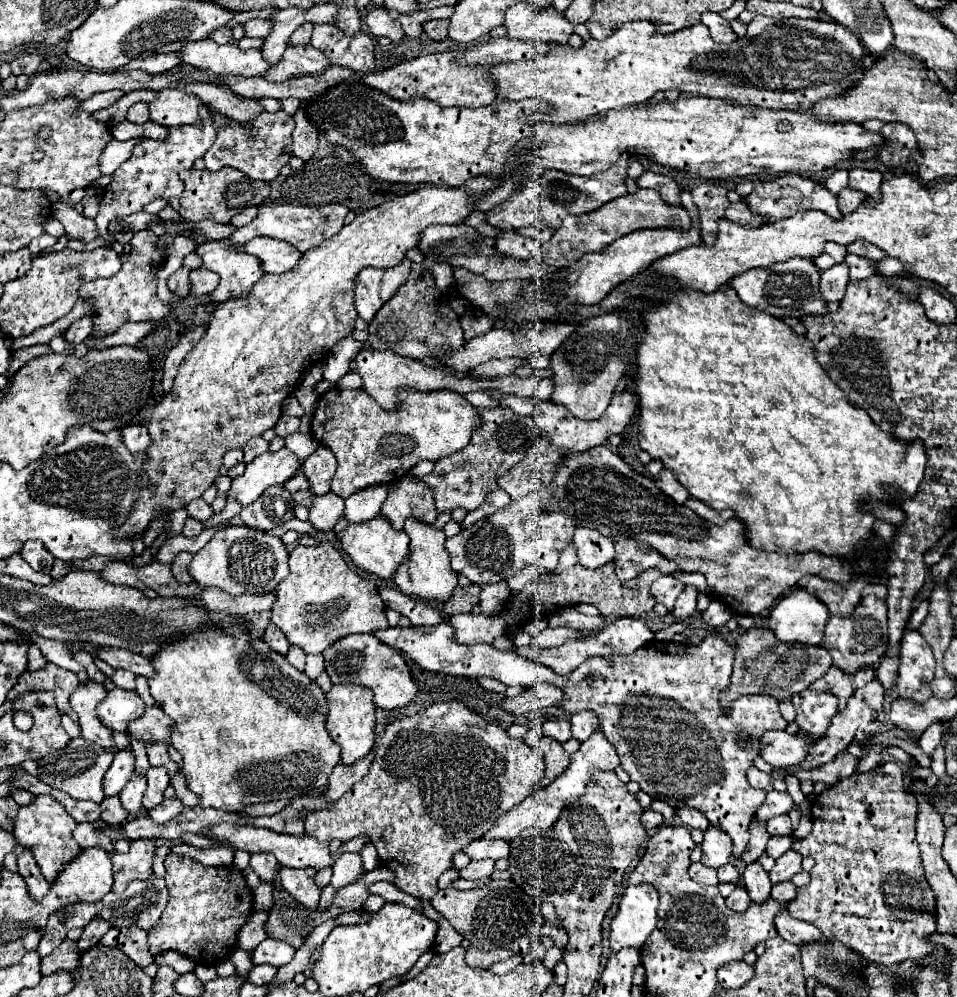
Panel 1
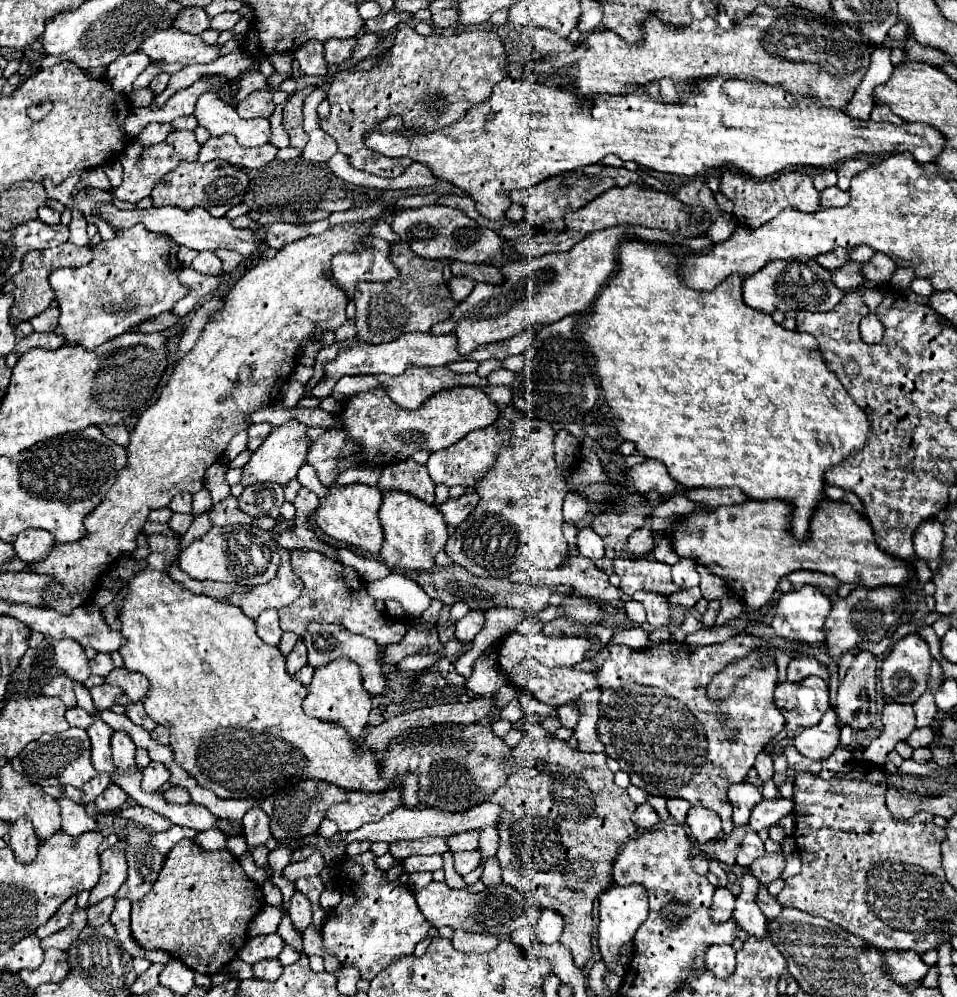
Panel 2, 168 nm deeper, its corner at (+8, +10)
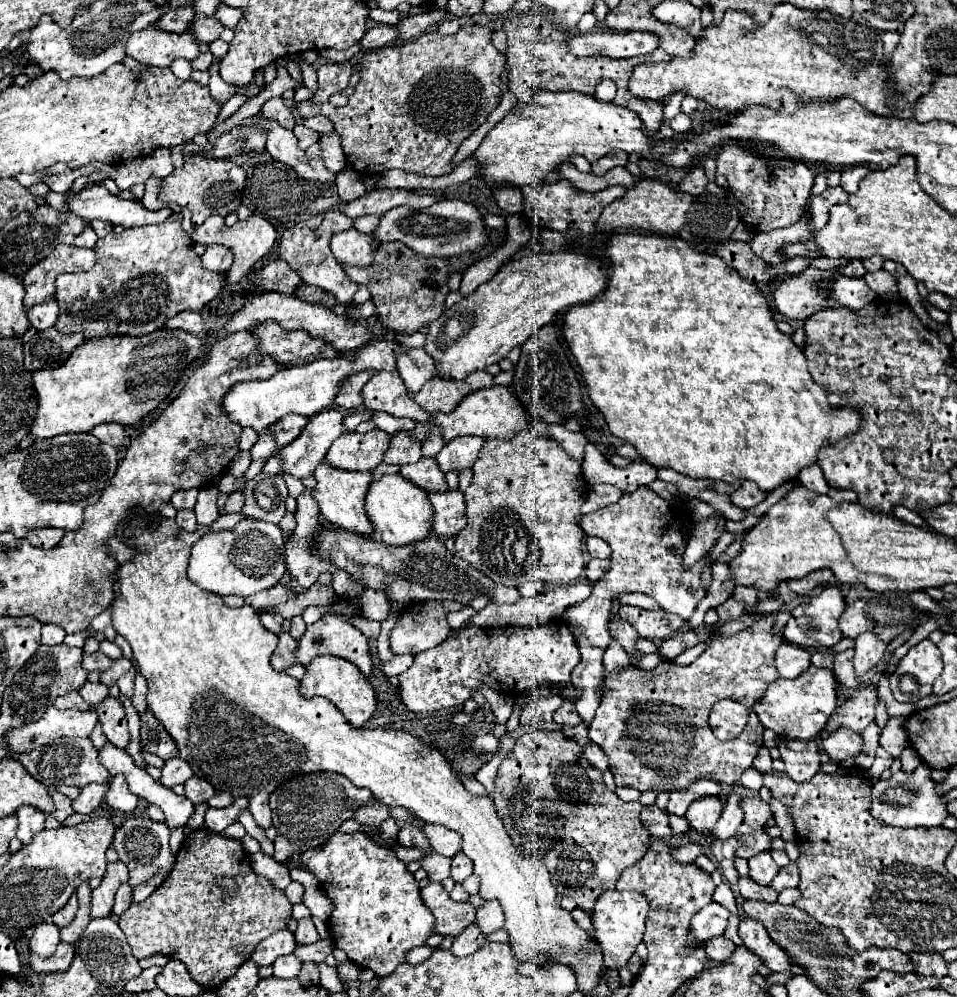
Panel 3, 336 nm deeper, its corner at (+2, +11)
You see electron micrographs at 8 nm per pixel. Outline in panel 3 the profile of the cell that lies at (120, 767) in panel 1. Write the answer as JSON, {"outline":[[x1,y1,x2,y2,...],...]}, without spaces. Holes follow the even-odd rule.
{"outline":[[98,783,86,785,80,791,80,797,72,803,74,813,84,813,86,815,86,813,92,813,94,809,98,809,104,795,106,795,106,791,108,791,108,785,98,785]]}

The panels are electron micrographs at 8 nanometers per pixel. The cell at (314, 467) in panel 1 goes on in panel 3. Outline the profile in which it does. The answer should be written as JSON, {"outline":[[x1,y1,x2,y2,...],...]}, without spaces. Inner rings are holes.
{"outline":[[380,429,368,431,364,435,356,431,344,433,332,443,326,461,346,471,372,471,384,461,390,439,392,437]]}

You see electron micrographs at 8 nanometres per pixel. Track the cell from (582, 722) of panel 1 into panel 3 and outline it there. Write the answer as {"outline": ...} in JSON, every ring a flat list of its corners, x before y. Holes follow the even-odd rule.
{"outline":[[566,699,566,701,556,709,556,713,554,713,554,723,558,723,558,725,572,725,572,727,574,727,574,725,580,725,582,719,578,717,576,705]]}

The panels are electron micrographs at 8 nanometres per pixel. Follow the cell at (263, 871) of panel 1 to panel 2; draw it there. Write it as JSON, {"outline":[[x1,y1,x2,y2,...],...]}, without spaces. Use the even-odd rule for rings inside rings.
{"outline":[[254,806,246,812,246,816,242,818,242,826,244,826,248,850,256,846,264,846,266,840,270,838,270,822,268,822,266,812,260,810,260,806]]}

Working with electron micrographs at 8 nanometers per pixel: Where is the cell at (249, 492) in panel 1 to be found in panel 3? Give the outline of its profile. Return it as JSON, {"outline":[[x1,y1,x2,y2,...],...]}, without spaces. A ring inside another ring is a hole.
{"outline":[[324,409,314,417,314,421,308,421,302,435,280,453,284,459,284,473,290,473,298,479,312,475,336,437,346,433,342,421,344,415,336,409]]}

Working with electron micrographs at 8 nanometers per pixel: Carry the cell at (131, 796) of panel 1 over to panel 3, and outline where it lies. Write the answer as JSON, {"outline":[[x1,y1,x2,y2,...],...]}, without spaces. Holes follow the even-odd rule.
{"outline":[[106,697,98,705,94,705,98,713,98,721,102,723,102,731,114,743,118,749,126,749,130,733,128,733,128,723,126,723,126,713,122,703,116,697]]}

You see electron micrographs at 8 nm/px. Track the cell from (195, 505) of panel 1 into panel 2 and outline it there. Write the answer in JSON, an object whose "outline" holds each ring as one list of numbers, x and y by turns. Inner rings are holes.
{"outline":[[182,492,176,494,168,506,172,512,182,512,182,514,190,514,192,512,192,494,190,492]]}

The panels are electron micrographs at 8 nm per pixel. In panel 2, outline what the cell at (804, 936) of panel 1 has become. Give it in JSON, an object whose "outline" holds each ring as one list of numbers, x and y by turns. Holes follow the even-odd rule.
{"outline":[[764,886,760,888,758,904,760,904,760,908,762,908,762,912,764,912,764,916,766,916,768,920,774,920,774,918,782,912,782,904,780,904,774,896,770,896,770,894,766,892,766,888,764,888]]}

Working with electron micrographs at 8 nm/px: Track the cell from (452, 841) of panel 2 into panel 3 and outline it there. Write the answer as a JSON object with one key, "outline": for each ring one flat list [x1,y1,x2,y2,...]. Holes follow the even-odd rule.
{"outline":[[424,823,422,831,426,833,430,845,434,847,436,853,446,855,446,857,454,857,456,853,460,853,460,837,458,833,438,825,438,823]]}

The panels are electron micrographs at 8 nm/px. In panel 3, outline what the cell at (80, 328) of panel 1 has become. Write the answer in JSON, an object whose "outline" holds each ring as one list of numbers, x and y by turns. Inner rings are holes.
{"outline":[[54,299,46,301,46,303,38,303,32,309,28,309,28,319,30,325,38,331,50,329,54,325,54,321,58,319,58,303]]}

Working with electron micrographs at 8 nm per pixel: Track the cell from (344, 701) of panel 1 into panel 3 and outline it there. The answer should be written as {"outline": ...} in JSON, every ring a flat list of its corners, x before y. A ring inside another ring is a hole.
{"outline":[[322,655,322,657,316,657,314,661,310,661,306,665,306,675,300,679,298,691,304,697,320,695,320,697,330,699,352,727,362,727,376,711,374,689,368,683,368,679,362,675,362,671,356,665,352,665,350,661,334,657,334,655]]}

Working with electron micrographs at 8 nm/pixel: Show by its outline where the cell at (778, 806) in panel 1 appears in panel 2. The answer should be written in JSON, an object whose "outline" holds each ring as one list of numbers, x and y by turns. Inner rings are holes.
{"outline":[[742,782,742,784,736,784,736,786,730,786,728,790,728,800,732,802,734,806,734,812,732,812,732,820,734,820,734,826,740,826,740,824,746,824,750,814,752,814,752,808,764,800,762,792,758,790,758,786,750,784,750,782]]}

